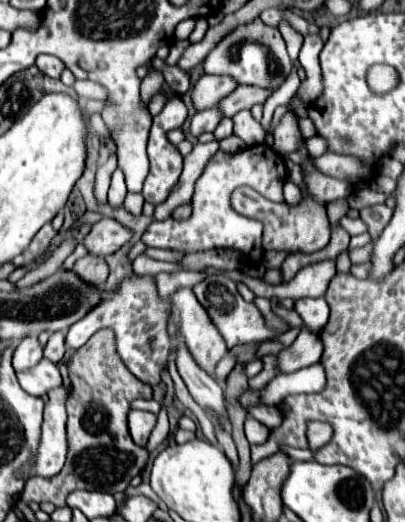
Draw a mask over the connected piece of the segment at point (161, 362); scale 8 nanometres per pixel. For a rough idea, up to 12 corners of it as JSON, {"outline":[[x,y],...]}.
{"outline":[[126,276],[68,330],[78,350],[100,328],[138,380],[160,384],[172,304],[154,276]]}

